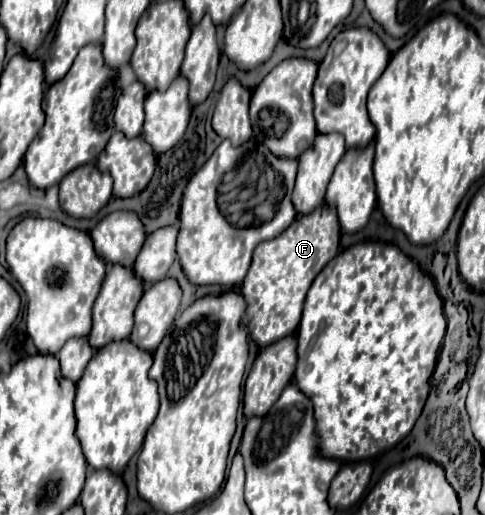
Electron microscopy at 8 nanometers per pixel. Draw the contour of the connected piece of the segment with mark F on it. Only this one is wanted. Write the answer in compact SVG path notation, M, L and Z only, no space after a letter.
M321 204L307 216L297 214L287 230L255 248L249 272L241 284L241 294L247 300L245 322L249 334L261 348L283 336L295 334L311 280L339 252L341 228L335 212L333 206Z

